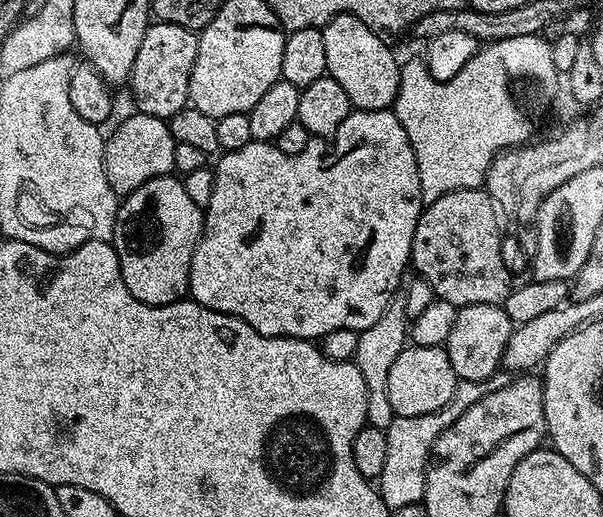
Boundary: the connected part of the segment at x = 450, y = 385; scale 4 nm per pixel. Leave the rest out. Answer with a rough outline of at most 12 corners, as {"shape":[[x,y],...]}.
{"shape":[[405,346],[386,383],[397,417],[425,416],[457,386],[447,347]]}

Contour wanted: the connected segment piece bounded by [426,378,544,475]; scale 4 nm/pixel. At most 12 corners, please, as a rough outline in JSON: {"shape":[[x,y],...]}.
{"shape":[[544,386],[485,391],[433,442],[426,472],[452,475],[544,428]]}

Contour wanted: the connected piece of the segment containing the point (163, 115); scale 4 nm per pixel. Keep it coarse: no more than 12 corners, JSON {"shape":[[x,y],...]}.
{"shape":[[149,23],[130,77],[135,111],[189,107],[198,36]]}

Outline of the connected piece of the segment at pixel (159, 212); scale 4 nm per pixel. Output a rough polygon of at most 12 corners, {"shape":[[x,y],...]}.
{"shape":[[175,175],[123,197],[111,243],[144,304],[185,299],[204,212]]}

